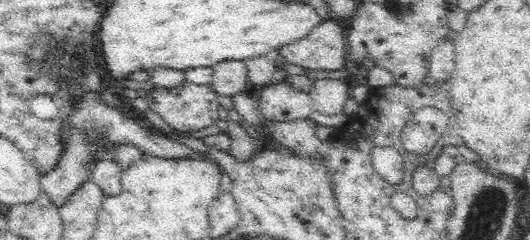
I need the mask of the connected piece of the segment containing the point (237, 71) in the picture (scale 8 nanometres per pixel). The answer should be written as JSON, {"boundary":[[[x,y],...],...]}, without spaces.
{"boundary":[[[227,60],[214,64],[212,69],[210,85],[218,95],[232,97],[243,91],[251,91],[247,80],[247,69],[243,61]]]}

